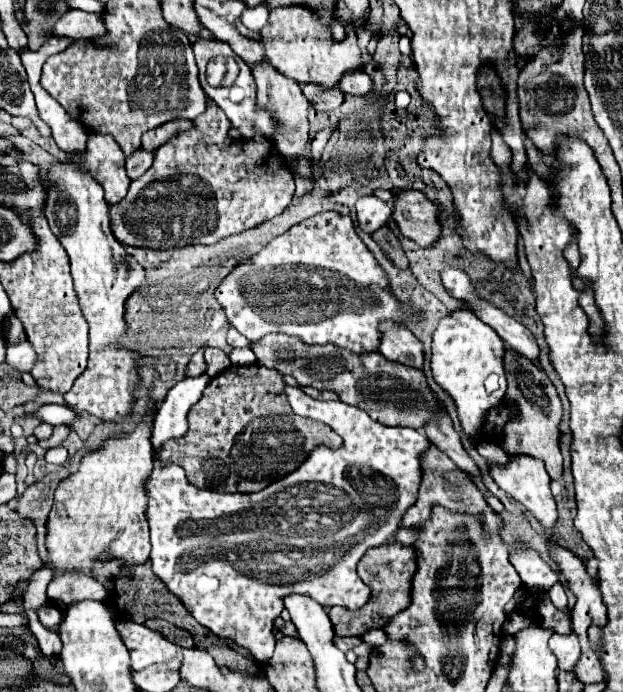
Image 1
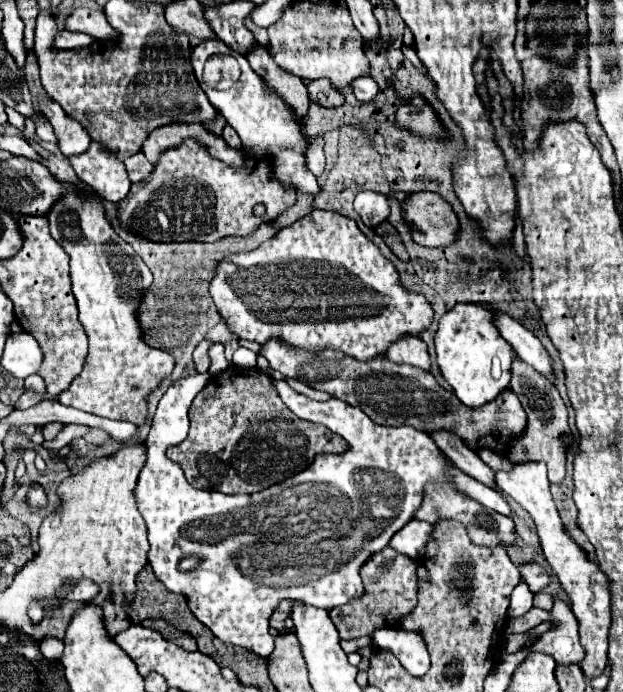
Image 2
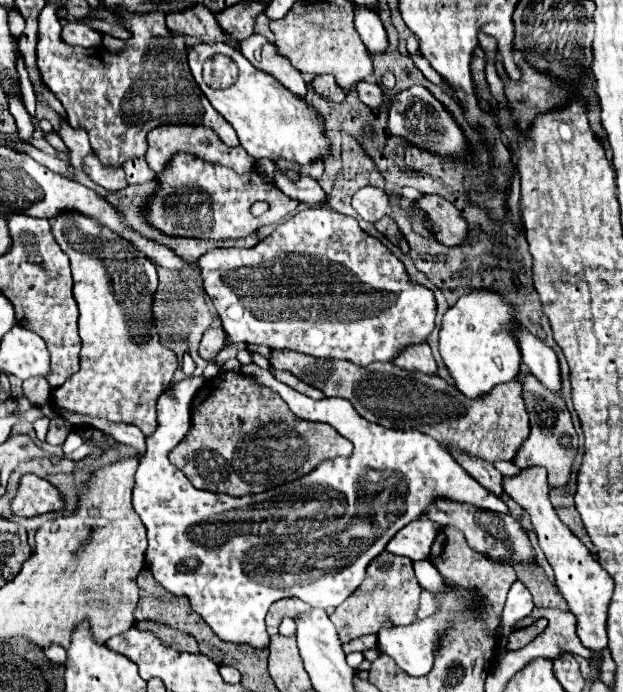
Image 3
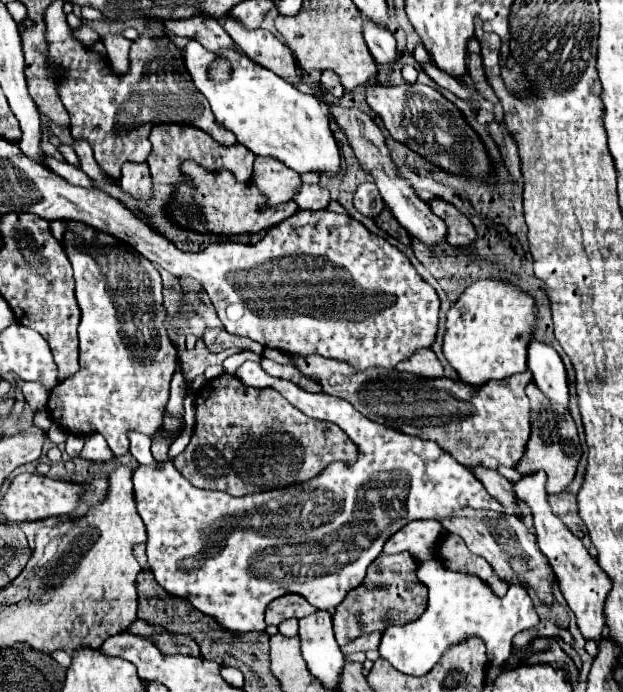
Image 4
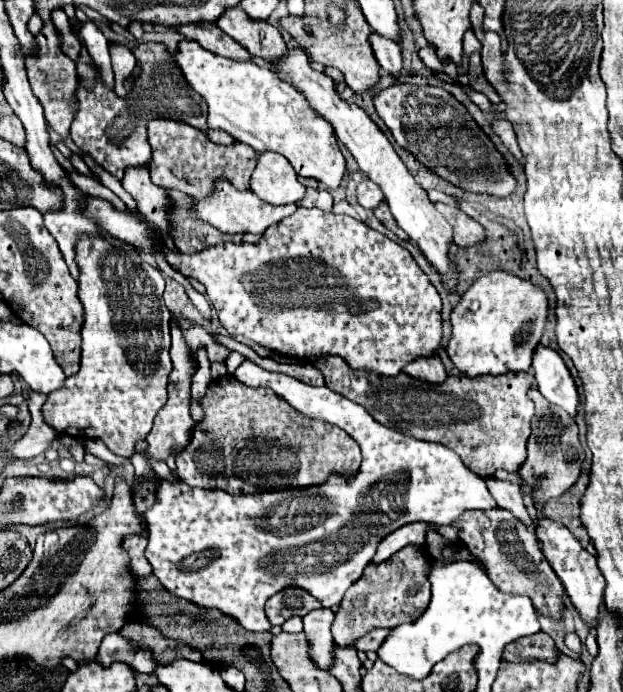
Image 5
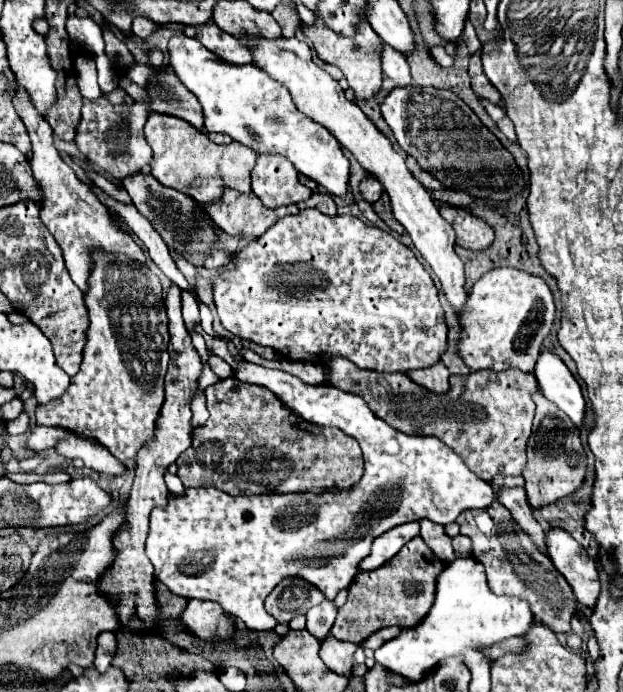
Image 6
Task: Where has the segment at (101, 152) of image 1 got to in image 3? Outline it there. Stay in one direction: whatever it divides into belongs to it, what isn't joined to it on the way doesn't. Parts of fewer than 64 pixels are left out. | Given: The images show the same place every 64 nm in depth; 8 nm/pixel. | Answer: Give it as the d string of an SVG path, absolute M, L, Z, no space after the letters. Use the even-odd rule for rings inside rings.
M90 152L84 158L84 172L88 174L88 178L94 184L106 188L108 192L118 192L118 190L122 190L122 188L128 186L122 166L120 168L108 168L108 166L100 164L100 160L96 160L94 152Z

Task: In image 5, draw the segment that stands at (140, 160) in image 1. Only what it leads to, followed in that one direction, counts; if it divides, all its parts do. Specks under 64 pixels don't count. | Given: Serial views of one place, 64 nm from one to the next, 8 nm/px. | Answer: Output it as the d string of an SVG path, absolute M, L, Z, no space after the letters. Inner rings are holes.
M146 166L126 168L122 186L138 202L140 212L144 216L148 216L150 220L154 220L156 224L160 224L162 230L166 230L168 196L166 196L164 188L152 184L152 180L148 176L148 168Z

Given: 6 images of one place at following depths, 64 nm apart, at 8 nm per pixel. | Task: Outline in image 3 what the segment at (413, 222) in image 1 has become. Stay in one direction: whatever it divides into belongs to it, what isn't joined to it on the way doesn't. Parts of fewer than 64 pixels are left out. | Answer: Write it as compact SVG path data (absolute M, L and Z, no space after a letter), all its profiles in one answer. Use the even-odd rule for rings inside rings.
M424 194L420 200L416 200L416 204L420 204L424 216L428 216L432 224L436 224L436 234L432 234L434 240L444 246L462 244L462 240L466 240L466 228L468 228L466 220L462 220L460 212L448 200L444 198L430 200L430 196L436 194Z

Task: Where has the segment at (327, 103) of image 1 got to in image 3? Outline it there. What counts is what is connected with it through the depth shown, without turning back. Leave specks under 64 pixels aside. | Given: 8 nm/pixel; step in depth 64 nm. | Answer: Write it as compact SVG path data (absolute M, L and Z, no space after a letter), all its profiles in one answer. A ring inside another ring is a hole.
M324 74L324 76L316 76L316 78L312 80L312 88L314 88L316 94L324 96L328 102L340 104L340 102L344 100L344 90L338 88L334 76L328 76L328 74Z

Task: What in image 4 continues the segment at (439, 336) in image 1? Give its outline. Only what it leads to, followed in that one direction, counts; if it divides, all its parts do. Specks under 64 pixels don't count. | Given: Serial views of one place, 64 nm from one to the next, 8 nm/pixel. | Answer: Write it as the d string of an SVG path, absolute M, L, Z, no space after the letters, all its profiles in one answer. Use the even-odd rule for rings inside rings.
M478 280L448 310L442 352L458 372L460 382L468 386L504 380L526 370L526 348L534 326L536 304L528 294L500 280Z

